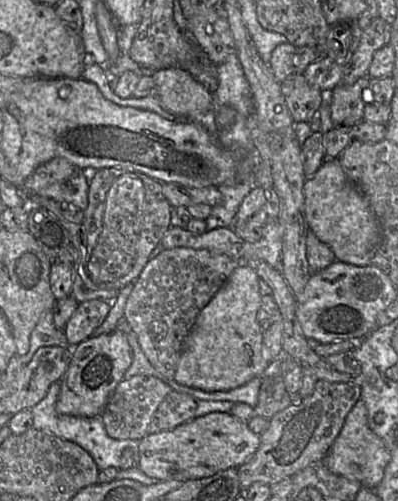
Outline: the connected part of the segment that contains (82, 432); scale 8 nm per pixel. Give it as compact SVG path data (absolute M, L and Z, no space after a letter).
M60 382L53 383L45 398L31 408L33 414L33 428L78 444L92 456L99 471L103 471L109 467L119 469L122 454L126 448L131 448L133 452L139 452L133 440L117 440L110 437L106 432L101 416L87 418L58 414L56 411L56 403L60 393L60 387Z

